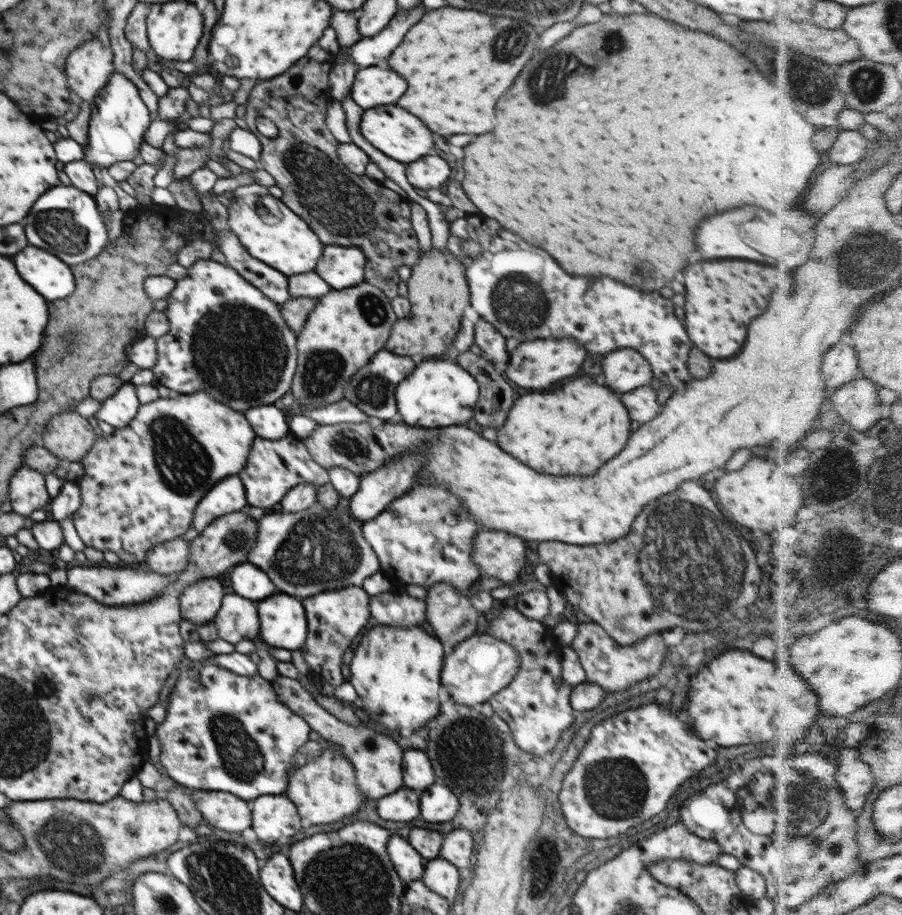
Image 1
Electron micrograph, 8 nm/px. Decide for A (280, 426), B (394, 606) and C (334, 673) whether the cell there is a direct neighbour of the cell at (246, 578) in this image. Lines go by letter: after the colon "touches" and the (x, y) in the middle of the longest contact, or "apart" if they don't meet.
A: apart
B: apart
C: apart

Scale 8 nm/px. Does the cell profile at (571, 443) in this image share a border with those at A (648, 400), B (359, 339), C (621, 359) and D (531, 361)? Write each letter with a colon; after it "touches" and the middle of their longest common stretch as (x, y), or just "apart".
A: touches (624, 406)
B: apart
C: touches (612, 389)
D: touches (540, 390)

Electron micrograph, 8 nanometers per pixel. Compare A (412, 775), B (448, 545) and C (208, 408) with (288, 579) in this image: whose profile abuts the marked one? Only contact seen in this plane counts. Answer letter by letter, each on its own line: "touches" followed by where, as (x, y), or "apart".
A: apart
B: touches (370, 546)
C: apart

